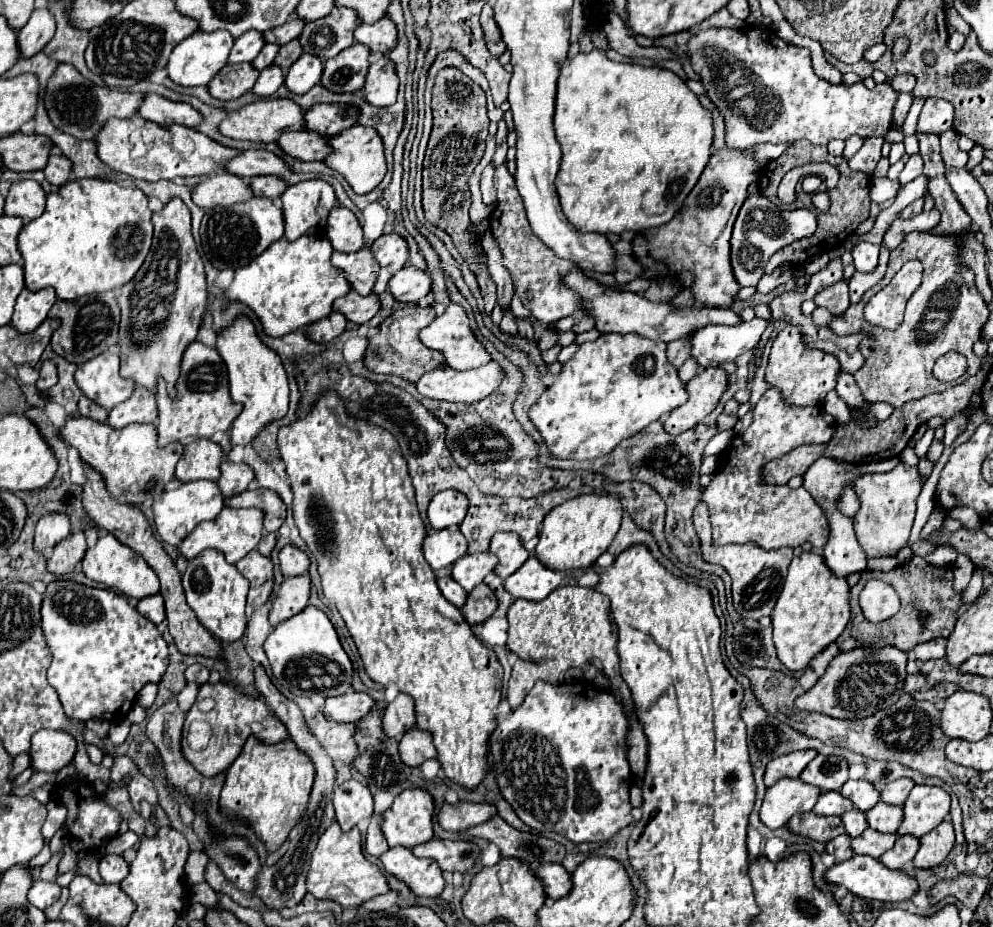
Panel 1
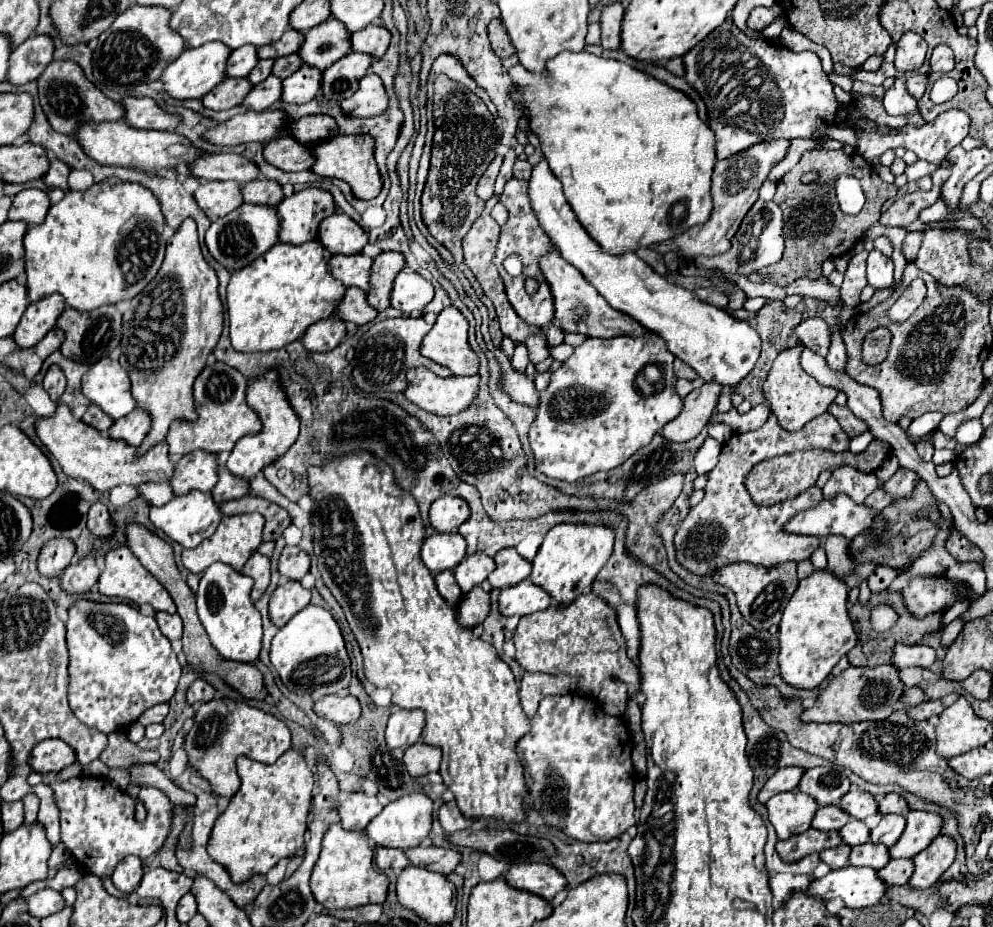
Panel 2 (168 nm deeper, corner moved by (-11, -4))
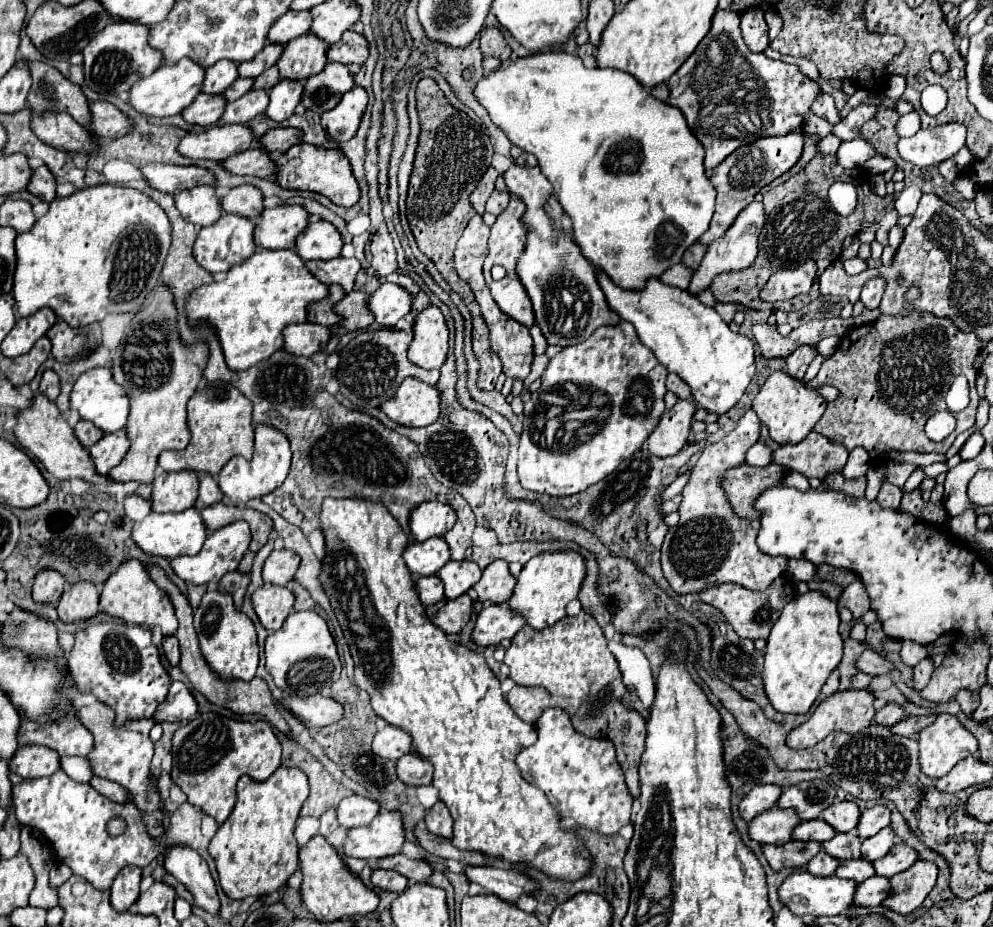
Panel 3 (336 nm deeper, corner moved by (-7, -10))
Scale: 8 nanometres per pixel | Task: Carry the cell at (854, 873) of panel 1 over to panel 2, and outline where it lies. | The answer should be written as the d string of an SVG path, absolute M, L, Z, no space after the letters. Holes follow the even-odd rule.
M843 867L829 871L821 879L813 879L805 893L811 897L819 897L823 901L829 899L843 899L845 907L871 907L877 905L887 891L887 885L877 877L875 869L865 867Z

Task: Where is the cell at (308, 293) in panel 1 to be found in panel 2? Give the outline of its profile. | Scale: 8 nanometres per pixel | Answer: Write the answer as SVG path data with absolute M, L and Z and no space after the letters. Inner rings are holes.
M307 241L303 245L277 243L269 253L247 265L245 269L231 275L227 285L227 303L229 303L229 323L231 323L231 345L235 351L271 351L297 341L309 325L315 321L327 319L333 315L335 307L345 295L345 285L333 279L327 269L325 247L319 241Z

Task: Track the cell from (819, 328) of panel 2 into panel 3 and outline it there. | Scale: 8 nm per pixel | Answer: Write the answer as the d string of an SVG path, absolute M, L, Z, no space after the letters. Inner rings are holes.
M801 345L797 347L789 357L787 357L787 373L797 377L797 379L803 379L809 363L817 357L817 349L813 345Z

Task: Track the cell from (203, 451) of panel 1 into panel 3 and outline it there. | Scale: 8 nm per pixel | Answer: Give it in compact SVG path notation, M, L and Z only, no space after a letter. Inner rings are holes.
M191 469L163 473L153 479L153 511L169 513L169 511L185 511L197 501L197 483L199 475Z

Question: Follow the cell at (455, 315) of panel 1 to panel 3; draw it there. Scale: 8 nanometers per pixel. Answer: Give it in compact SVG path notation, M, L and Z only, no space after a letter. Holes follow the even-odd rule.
M435 305L425 309L415 319L413 331L415 331L415 337L413 337L413 343L409 347L409 359L423 369L441 369L445 359L447 359L447 353L449 353L449 327L447 327L447 321L445 321L441 309Z

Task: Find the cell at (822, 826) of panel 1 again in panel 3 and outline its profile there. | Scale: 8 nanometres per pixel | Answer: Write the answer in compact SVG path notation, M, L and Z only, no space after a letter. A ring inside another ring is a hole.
M789 841L785 845L763 845L763 855L767 857L773 871L781 871L783 867L803 867L821 851L821 843L817 841Z

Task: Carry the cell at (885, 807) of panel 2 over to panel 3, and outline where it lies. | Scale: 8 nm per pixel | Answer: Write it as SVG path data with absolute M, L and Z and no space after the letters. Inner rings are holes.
M875 805L861 813L861 819L857 825L857 835L861 839L867 839L867 837L875 835L879 829L887 827L889 823L891 823L891 811L885 805Z

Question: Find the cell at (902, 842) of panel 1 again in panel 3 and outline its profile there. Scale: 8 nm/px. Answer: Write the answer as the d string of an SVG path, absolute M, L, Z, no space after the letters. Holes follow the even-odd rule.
M873 875L871 879L863 881L861 885L857 885L857 895L855 895L855 905L881 905L887 895L891 891L891 883L887 877L881 875Z

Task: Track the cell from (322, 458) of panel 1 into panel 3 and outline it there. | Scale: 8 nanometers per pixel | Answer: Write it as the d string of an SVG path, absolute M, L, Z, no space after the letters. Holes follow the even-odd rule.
M335 497L323 501L319 519L325 535L325 559L319 581L349 643L355 661L355 683L371 695L373 711L387 723L405 729L413 737L413 751L435 767L433 787L439 789L439 797L455 821L453 845L503 857L511 863L523 861L565 881L583 877L591 865L583 843L559 827L557 811L551 809L551 803L537 787L525 783L515 765L517 753L537 741L535 727L513 713L485 657L459 641L449 641L427 617L415 589L413 573L401 557L409 545L409 537L397 519L379 501Z

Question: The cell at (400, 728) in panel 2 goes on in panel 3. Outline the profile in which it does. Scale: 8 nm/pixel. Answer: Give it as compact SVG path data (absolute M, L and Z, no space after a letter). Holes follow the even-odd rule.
M387 725L383 731L379 731L373 739L373 753L383 759L399 759L401 755L411 751L411 735L403 731L401 727Z

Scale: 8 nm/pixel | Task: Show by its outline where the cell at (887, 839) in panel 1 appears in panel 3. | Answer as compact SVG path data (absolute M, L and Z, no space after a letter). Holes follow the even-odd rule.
M859 857L859 859L849 859L849 861L843 861L839 867L837 867L837 877L841 879L853 879L855 883L863 883L865 879L873 877L875 875L875 867L871 861Z

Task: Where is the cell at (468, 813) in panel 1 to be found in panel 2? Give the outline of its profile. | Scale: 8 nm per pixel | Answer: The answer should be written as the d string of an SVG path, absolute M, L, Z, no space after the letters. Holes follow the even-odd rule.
M449 801L449 803L443 803L441 809L439 809L439 823L441 827L445 829L445 833L453 833L453 831L459 831L459 829L465 829L471 825L471 821L467 821L459 807L455 805L455 801Z

